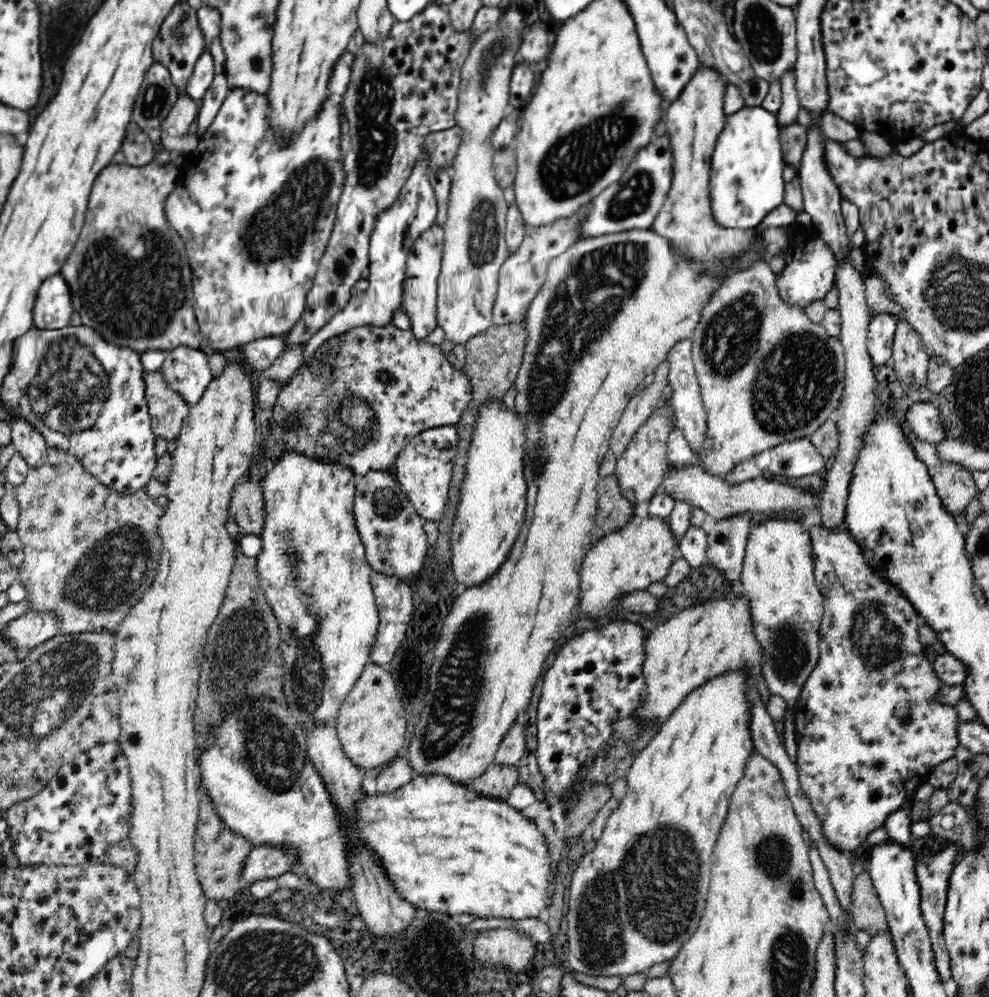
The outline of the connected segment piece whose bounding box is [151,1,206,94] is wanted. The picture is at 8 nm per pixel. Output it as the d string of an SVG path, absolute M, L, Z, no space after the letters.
M182 1L172 7L172 10L166 15L166 18L160 25L157 37L151 46L153 60L162 64L168 69L171 81L176 85L181 94L185 94L194 66L198 58L206 51L206 37L204 31L198 23L197 10L188 5L188 1Z

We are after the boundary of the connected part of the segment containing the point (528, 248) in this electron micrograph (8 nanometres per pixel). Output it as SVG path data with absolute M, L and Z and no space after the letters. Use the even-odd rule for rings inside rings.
M591 201L579 206L569 217L560 217L543 225L525 225L522 244L506 257L499 270L498 288L491 310L493 325L507 325L526 317L532 300L546 280L549 262L581 239L582 226L588 220L590 210Z

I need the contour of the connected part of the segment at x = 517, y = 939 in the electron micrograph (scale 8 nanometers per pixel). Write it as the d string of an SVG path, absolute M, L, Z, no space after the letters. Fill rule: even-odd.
M485 929L475 940L475 956L488 964L505 964L514 972L524 972L530 956L534 952L532 942L522 934L514 934L508 929Z

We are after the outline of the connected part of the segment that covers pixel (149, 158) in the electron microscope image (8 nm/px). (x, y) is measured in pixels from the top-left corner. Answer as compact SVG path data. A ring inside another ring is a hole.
M135 125L128 128L127 136L122 142L124 155L126 156L125 163L130 167L143 168L149 166L155 159L154 146L144 134L144 130L139 130Z

